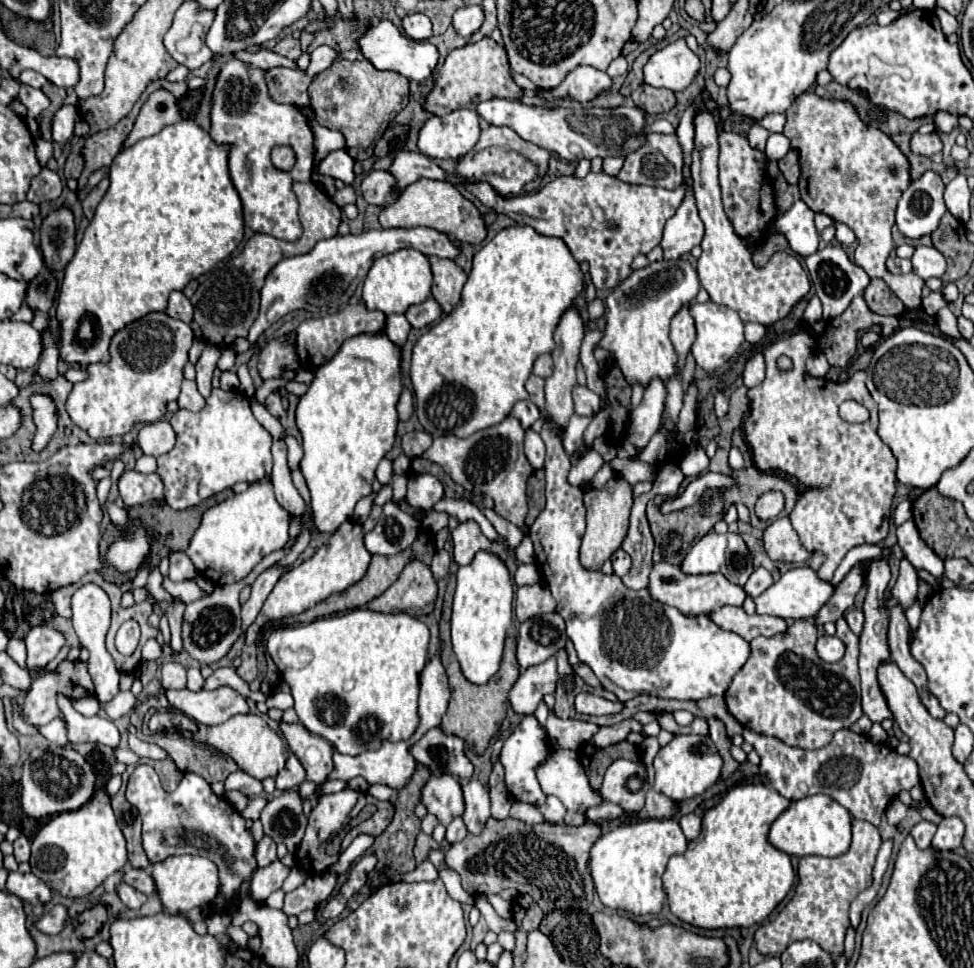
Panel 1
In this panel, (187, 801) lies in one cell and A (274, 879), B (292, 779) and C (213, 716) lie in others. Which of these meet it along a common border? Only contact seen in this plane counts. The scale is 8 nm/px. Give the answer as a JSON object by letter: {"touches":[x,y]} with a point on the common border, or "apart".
{"A":{"touches":[252,876]},"B":"apart","C":"apart"}

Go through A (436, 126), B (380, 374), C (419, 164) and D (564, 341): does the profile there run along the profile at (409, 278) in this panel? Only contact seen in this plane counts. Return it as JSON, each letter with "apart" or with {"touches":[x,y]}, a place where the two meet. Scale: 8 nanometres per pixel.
{"A":"apart","B":"apart","C":"apart","D":"apart"}

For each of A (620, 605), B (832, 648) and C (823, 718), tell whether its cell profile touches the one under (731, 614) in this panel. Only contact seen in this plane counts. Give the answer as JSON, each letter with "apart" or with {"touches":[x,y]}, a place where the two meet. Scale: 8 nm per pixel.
{"A":{"touches":[727,630]},"B":"apart","C":{"touches":[772,635]}}

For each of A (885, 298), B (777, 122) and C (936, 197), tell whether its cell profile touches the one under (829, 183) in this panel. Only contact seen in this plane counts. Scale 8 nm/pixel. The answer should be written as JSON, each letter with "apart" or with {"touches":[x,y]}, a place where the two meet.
{"A":{"touches":[892,291]},"B":{"touches":[785,122]},"C":{"touches":[898,201]}}

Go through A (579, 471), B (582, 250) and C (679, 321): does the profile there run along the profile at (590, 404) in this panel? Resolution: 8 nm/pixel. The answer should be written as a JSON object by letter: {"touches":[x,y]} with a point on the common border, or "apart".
{"A":"apart","B":"apart","C":"apart"}

